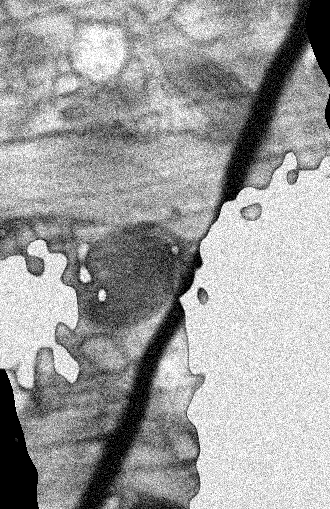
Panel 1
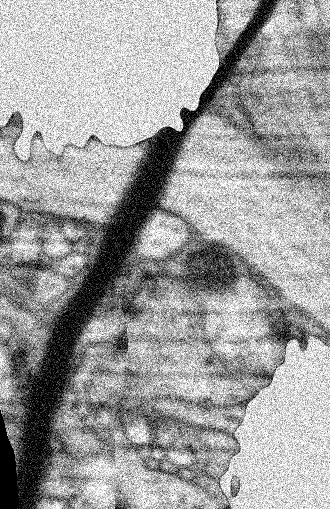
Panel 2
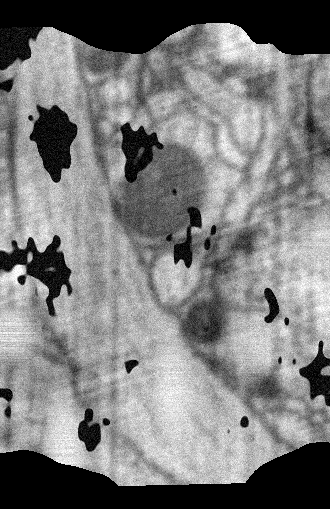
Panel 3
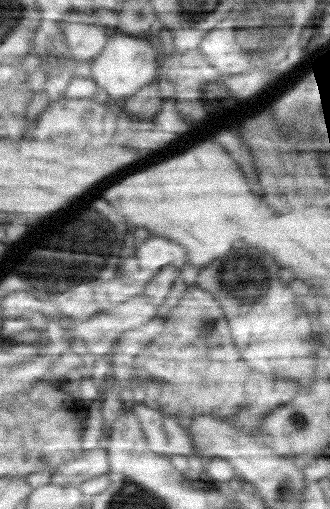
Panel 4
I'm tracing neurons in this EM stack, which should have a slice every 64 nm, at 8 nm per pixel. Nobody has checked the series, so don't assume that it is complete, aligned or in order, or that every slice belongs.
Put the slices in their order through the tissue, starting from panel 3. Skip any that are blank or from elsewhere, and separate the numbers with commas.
3, 2, 1, 4

